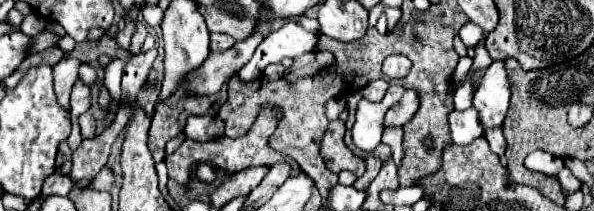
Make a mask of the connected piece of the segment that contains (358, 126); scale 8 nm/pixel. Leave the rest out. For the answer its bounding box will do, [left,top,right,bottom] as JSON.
[353,86,407,150]

